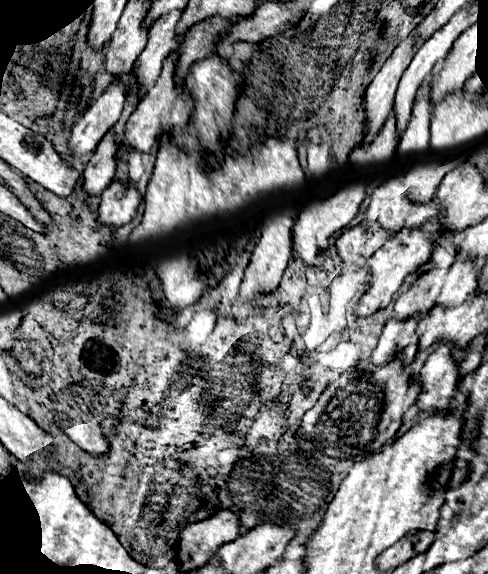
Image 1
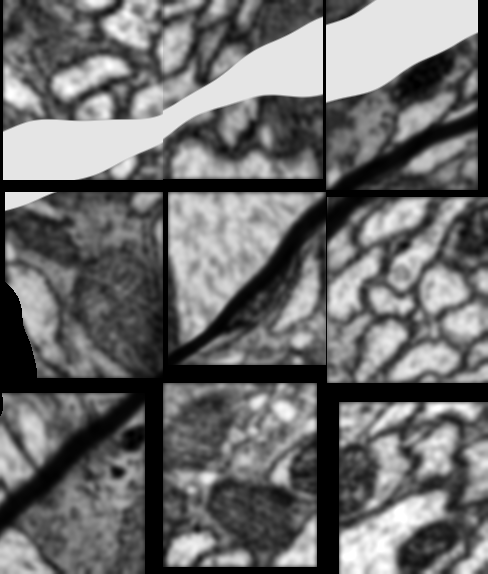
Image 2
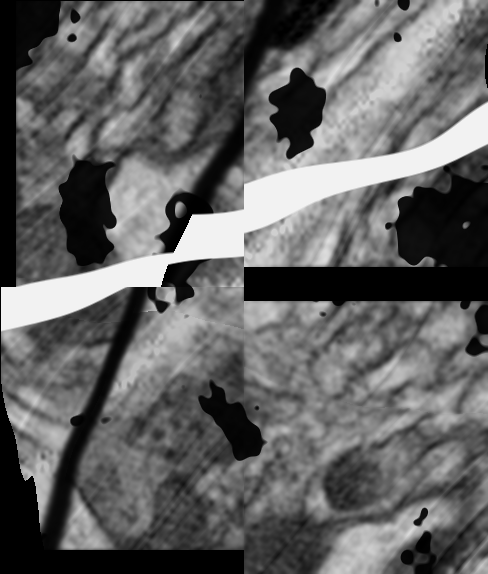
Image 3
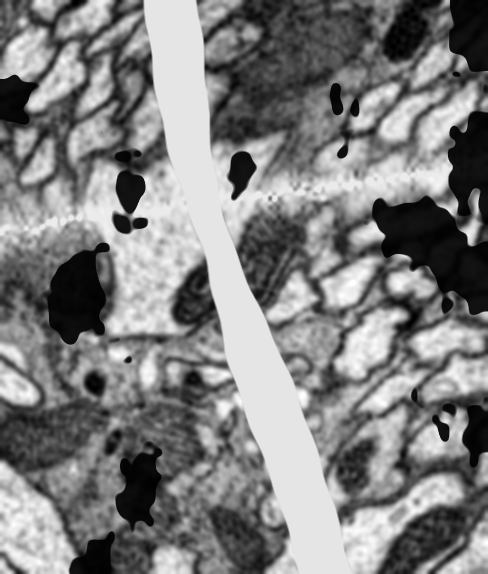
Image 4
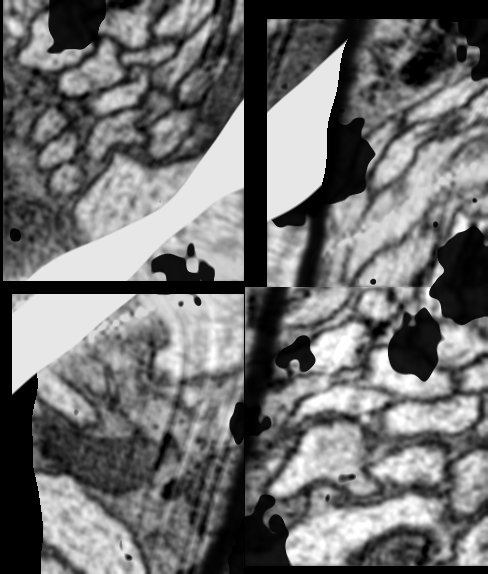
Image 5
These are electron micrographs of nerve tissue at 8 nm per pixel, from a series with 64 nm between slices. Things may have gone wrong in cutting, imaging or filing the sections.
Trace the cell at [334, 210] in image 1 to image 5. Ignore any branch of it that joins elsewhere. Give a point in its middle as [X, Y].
[313, 309]

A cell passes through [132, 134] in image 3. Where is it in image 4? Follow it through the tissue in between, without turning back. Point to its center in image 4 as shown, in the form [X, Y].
[96, 134]

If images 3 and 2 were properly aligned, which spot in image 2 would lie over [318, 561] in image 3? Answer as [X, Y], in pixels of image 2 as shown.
[282, 539]

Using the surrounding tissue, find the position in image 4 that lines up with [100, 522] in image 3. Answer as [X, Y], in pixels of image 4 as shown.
[75, 533]

